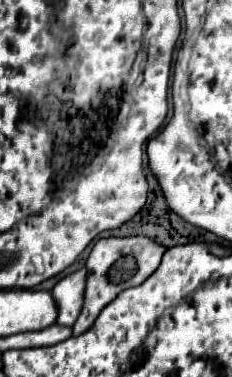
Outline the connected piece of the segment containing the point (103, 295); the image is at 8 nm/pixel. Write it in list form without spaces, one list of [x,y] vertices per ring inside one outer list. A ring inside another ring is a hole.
[[[141,235],[99,239],[93,245],[93,249],[89,253],[89,259],[85,263],[85,267],[89,271],[87,287],[85,287],[85,303],[83,303],[83,311],[81,311],[79,319],[73,325],[73,335],[85,333],[95,323],[101,309],[107,303],[111,303],[123,289],[141,285],[159,267],[161,257],[163,257],[165,251],[167,251],[167,247],[159,245],[157,241],[153,241],[149,237],[141,237]],[[113,281],[117,281],[117,283],[113,283]]]

